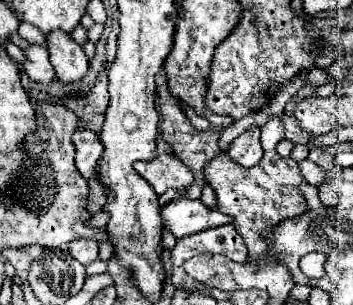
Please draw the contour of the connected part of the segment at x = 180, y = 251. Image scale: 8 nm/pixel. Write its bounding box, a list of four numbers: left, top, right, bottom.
[171,223,247,289]

